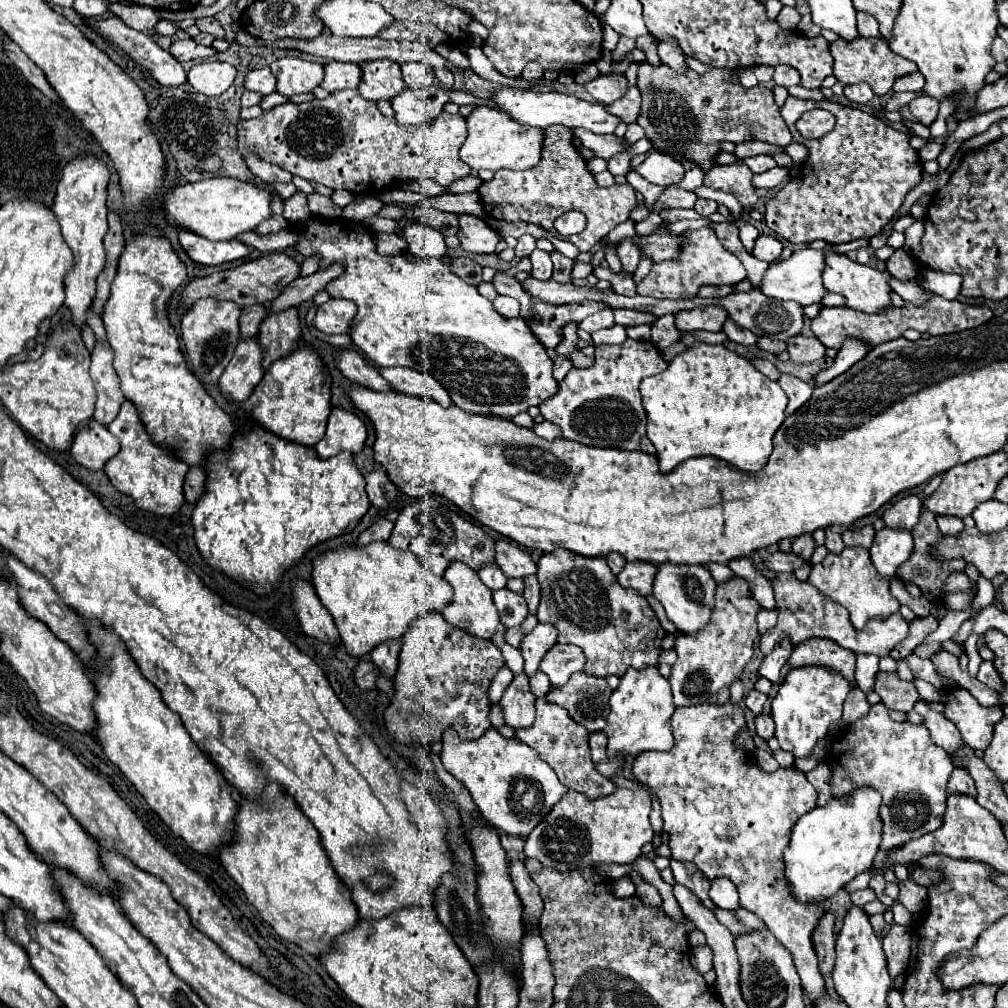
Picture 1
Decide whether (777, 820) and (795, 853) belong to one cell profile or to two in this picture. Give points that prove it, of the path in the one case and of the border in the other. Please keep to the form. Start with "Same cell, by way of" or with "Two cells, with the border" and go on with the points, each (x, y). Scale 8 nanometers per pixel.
Two cells, with the border (815, 807), (812, 811), (805, 813), (795, 823), (789, 846), (783, 851), (783, 875), (789, 884), (791, 893)

